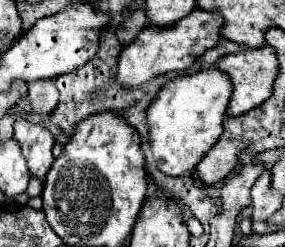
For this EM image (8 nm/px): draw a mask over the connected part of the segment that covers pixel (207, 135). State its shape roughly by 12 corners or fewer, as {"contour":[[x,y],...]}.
{"contour":[[217,66],[169,80],[147,110],[157,168],[193,170],[233,96]]}

